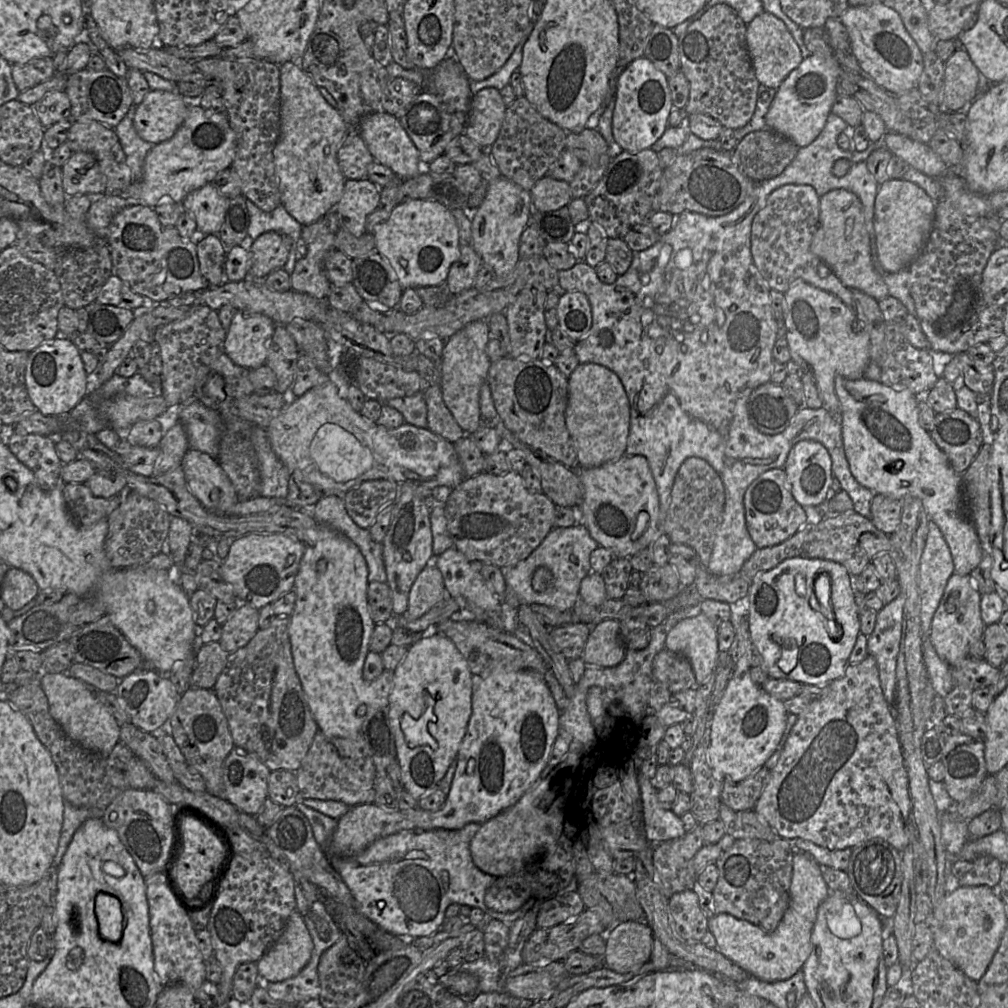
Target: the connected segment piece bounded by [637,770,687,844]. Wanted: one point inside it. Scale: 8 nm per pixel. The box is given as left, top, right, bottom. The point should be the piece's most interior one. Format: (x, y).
(659, 824)

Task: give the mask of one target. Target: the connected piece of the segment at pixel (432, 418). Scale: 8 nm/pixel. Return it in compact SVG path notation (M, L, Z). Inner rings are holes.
M430 384L423 390L423 396L427 406L427 428L429 430L451 443L455 443L466 435L445 405L441 386Z

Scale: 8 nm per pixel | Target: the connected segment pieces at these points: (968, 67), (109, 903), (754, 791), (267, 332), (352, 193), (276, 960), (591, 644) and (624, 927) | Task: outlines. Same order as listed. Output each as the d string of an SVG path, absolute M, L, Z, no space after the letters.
M956 49L954 53L944 62L944 85L942 89L942 103L936 104L944 106L951 111L957 111L966 104L971 103L979 96L979 70L971 60L965 49Z
M100 892L95 899L95 914L102 938L118 942L123 934L123 912L120 900L109 893Z
M762 766L739 782L724 779L721 802L735 811L754 809L766 784L768 774L769 769Z
M238 311L227 331L224 351L236 365L256 369L266 362L275 326L268 316Z
M346 179L343 193L335 205L340 218L340 227L346 228L356 237L366 232L367 216L378 206L380 185L367 179Z
M295 909L276 942L257 962L262 981L275 983L295 977L308 964L313 950L304 917Z
M603 620L591 626L582 661L587 666L609 668L620 664L626 654L626 647L620 637L620 621Z
M620 922L606 939L603 963L618 973L637 971L650 961L653 932L645 922Z

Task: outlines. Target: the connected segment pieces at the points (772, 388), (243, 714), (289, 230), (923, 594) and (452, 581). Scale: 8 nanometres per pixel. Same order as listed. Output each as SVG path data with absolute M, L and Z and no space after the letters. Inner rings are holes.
M771 381L754 389L747 402L750 422L758 431L768 435L784 431L798 409L786 389Z
M277 616L268 628L259 629L247 645L230 653L213 688L221 703L235 746L255 753L270 771L283 769L296 772L319 730L294 668L289 624L290 617Z
M247 198L246 206L249 212L250 223L247 237L241 246L249 250L252 242L259 235L268 231L289 236L291 238L291 248L283 268L287 273L291 274L296 261L301 258L301 254L298 253L297 249L297 241L300 239L303 225L295 220L283 205L279 205L271 212L265 212Z
M929 520L928 527L918 575L922 642L924 638L929 638L933 615L949 578L955 572L949 546L940 528L932 520Z
M455 547L438 557L436 567L442 574L447 596L465 599L466 608L463 610L482 614L500 607L501 600L495 597L483 576L472 569L470 561Z

